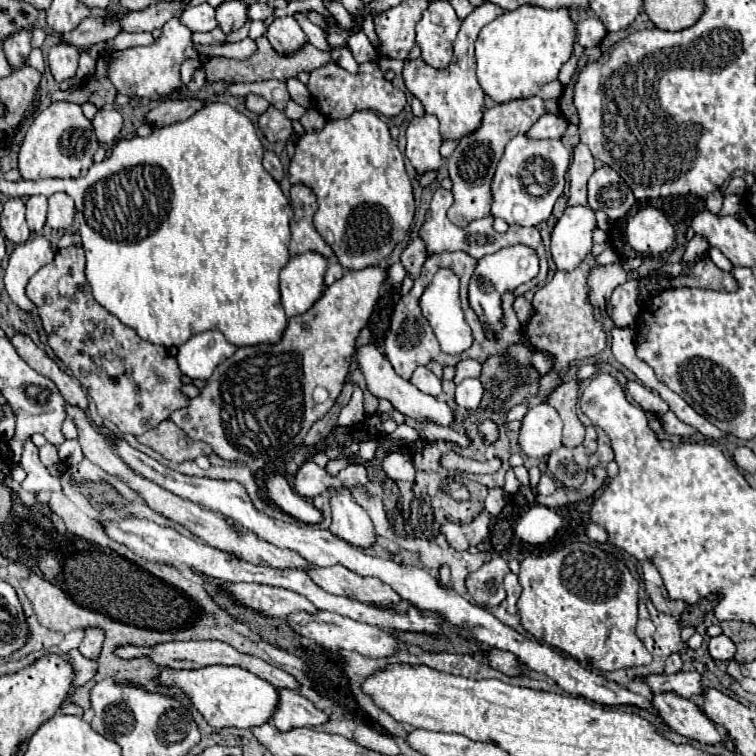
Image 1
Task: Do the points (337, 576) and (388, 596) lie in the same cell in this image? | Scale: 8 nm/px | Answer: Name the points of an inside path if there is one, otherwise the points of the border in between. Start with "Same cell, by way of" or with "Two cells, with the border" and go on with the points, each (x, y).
Same cell, by way of (362, 589)

